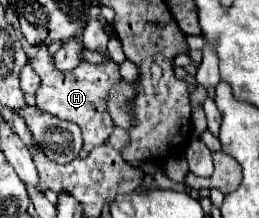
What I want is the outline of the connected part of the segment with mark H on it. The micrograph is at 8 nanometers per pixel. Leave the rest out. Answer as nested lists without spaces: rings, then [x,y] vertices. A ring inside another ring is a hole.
[[[38,42],[36,54],[34,54],[34,58],[28,58],[28,64],[42,78],[42,88],[46,88],[46,96],[36,96],[38,108],[42,108],[44,112],[50,112],[52,116],[56,116],[60,120],[76,122],[82,130],[86,150],[106,144],[106,140],[110,138],[112,128],[114,128],[106,102],[108,102],[110,88],[114,88],[120,82],[118,62],[110,60],[110,62],[102,62],[102,64],[80,64],[76,70],[60,72],[54,68],[52,62],[46,62],[46,44]]]

